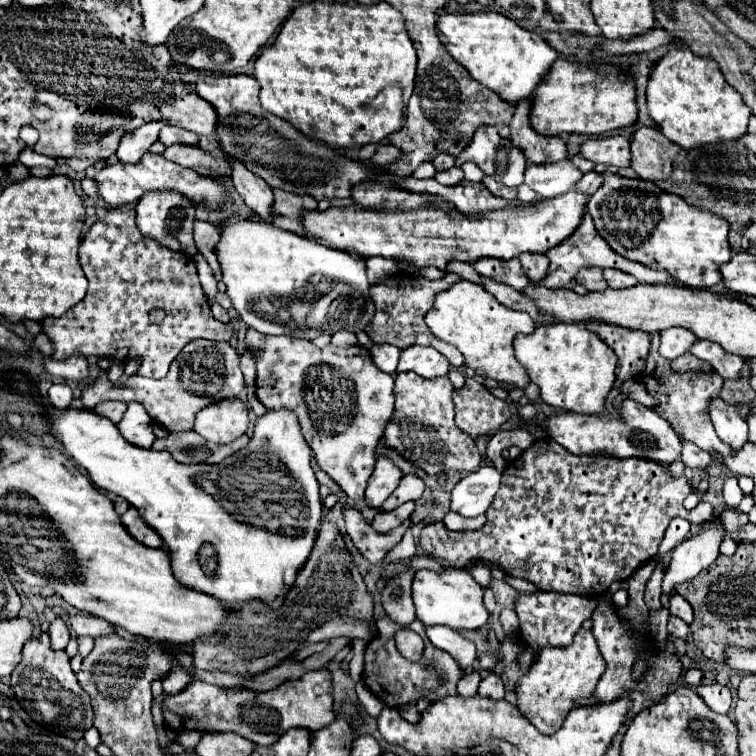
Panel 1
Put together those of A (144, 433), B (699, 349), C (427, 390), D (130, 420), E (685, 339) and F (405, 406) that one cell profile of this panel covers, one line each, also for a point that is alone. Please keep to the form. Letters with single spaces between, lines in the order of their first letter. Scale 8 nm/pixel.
A D
B
C F
E

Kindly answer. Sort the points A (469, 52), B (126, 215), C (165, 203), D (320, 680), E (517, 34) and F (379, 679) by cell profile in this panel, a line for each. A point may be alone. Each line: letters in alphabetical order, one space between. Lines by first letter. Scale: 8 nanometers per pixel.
A E
B
C
D
F

